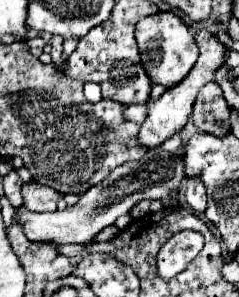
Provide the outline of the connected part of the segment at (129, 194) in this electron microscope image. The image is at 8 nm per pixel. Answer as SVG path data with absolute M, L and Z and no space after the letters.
M173 135L163 145L149 149L141 161L129 161L111 171L105 181L83 193L73 207L53 213L33 213L27 209L17 209L17 219L23 227L25 237L33 243L85 243L93 239L101 229L113 225L117 217L129 213L129 209L141 199L159 199L163 205L177 207L177 203L169 203L169 193L179 189L183 179L183 143L181 135Z

